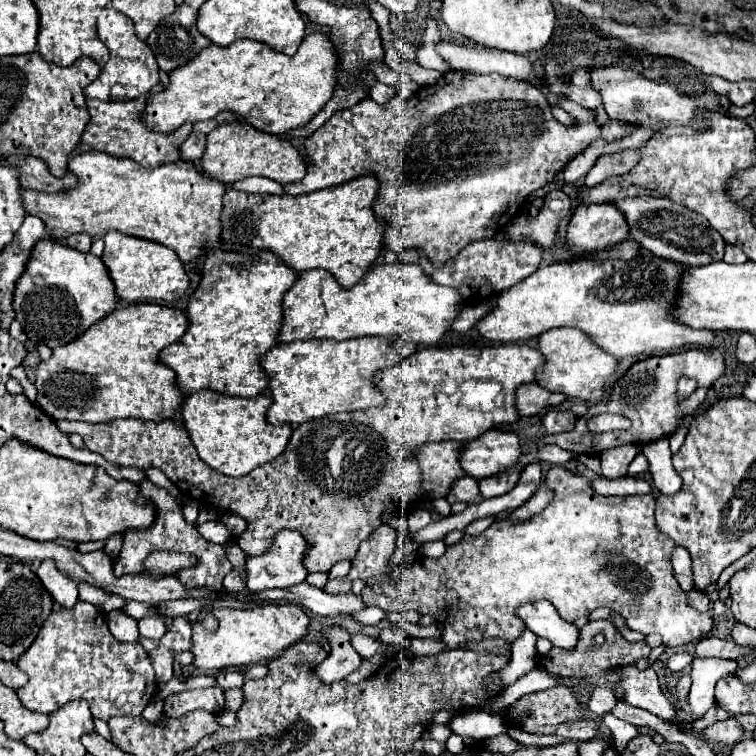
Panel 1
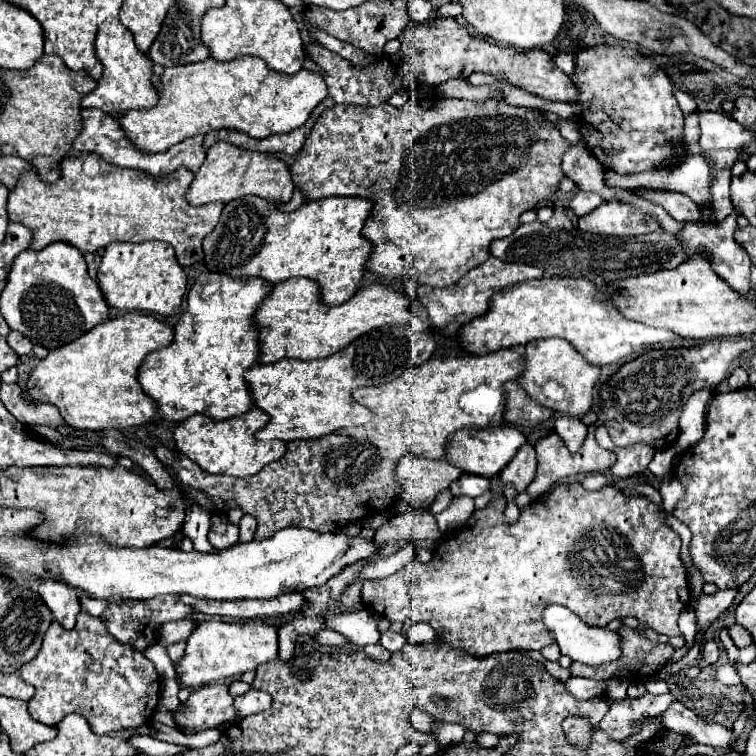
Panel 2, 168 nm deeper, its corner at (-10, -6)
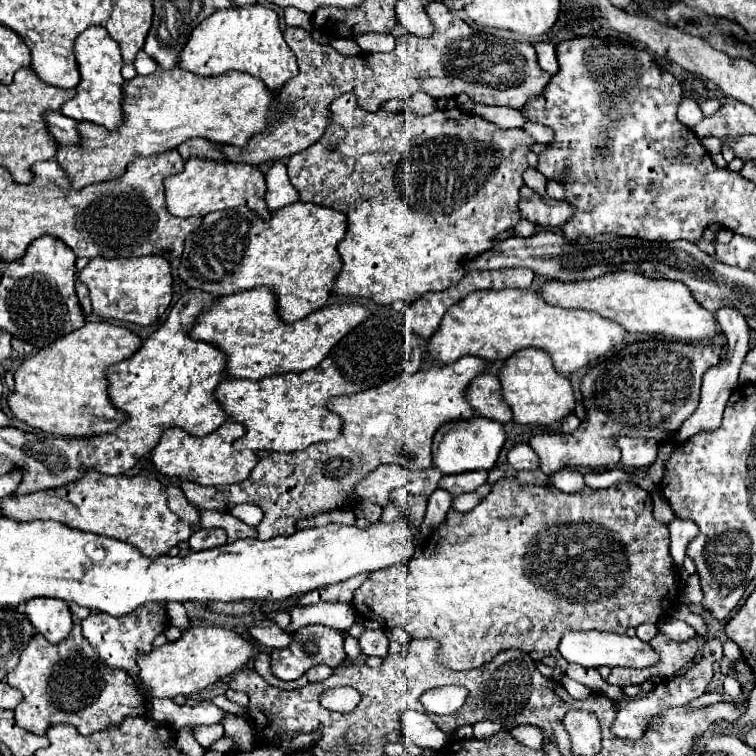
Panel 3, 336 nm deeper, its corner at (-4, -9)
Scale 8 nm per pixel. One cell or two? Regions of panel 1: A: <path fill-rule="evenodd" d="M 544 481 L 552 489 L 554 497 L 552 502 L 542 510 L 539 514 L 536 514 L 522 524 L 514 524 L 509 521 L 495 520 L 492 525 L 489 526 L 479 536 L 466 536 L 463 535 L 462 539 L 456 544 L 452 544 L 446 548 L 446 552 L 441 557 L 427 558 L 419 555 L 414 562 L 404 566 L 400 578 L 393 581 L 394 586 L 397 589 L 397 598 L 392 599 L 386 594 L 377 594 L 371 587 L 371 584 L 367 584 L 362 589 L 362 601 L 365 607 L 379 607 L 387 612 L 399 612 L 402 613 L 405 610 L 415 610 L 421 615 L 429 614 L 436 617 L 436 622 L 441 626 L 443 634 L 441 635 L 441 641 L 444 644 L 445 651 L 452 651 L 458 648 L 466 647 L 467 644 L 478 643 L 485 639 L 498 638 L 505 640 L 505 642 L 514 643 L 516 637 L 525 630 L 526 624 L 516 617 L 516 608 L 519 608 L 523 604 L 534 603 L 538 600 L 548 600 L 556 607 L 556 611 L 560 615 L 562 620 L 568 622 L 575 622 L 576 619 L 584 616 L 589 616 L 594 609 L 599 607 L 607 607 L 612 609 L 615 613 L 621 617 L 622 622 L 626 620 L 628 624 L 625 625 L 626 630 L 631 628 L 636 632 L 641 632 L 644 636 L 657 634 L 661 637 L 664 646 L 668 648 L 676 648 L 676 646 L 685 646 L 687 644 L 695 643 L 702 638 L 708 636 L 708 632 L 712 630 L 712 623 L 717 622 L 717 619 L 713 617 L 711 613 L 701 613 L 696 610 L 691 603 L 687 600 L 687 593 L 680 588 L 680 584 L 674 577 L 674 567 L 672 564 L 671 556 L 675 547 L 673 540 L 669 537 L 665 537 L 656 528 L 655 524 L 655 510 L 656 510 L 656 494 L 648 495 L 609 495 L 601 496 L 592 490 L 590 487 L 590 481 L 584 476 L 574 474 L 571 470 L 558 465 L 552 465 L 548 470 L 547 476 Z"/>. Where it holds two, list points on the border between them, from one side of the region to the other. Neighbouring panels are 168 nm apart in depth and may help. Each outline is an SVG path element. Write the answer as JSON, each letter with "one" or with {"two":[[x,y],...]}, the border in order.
{"A":"one"}

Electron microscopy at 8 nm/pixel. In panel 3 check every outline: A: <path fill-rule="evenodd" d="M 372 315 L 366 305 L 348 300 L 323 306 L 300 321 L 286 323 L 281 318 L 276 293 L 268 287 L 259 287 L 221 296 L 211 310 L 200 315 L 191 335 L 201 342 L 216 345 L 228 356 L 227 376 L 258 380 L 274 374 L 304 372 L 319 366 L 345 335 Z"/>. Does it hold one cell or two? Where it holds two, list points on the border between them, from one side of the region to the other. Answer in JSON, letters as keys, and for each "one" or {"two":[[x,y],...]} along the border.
{"A":"one"}

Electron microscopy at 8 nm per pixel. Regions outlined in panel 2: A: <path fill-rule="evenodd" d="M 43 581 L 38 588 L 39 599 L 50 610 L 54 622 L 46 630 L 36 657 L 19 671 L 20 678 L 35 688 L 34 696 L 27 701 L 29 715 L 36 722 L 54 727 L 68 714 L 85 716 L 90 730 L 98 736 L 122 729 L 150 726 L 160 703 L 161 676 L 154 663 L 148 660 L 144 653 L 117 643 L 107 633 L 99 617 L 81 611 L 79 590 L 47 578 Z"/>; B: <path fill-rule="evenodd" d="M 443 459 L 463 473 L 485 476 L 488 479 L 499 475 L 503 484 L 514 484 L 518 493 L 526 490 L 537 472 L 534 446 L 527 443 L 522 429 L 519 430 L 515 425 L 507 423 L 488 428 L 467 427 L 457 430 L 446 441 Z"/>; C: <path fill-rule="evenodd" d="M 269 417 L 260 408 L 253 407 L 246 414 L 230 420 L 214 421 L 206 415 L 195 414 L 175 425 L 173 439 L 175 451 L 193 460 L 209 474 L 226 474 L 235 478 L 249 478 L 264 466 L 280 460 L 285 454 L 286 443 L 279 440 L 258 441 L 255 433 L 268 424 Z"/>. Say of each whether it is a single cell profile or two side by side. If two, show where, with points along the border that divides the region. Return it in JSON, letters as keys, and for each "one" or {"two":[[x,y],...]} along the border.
{"A":{"two":[[80,610],[72,629],[66,630],[54,622]]},"B":{"two":[[526,443],[517,450],[499,474]]},"C":"one"}

